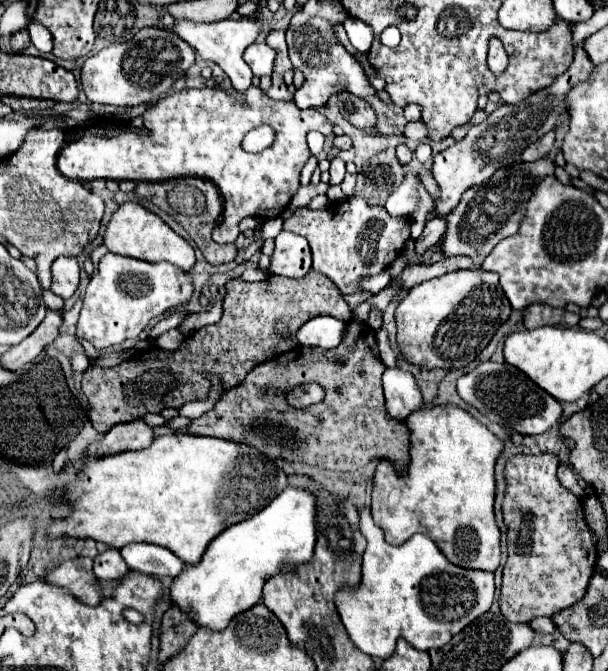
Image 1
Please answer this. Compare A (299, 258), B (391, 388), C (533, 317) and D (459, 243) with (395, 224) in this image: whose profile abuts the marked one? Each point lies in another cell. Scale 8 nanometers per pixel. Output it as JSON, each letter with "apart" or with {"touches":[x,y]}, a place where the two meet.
{"A":{"touches":[305,239]},"B":"apart","C":"apart","D":"apart"}

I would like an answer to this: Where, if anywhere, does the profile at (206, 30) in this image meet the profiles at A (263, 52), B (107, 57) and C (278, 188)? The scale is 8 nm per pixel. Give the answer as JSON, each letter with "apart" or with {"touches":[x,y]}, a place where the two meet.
{"A":{"touches":[245,60]},"B":{"touches":[183,39]},"C":{"touches":[242,91]}}

